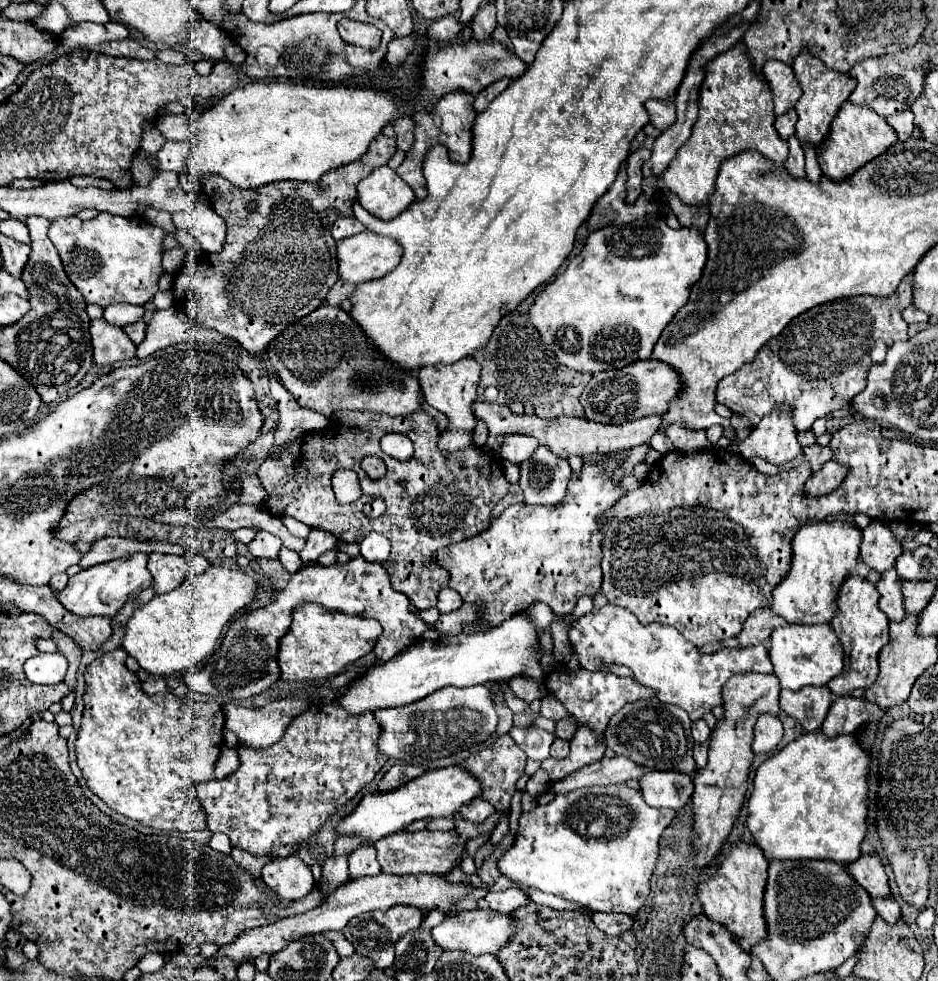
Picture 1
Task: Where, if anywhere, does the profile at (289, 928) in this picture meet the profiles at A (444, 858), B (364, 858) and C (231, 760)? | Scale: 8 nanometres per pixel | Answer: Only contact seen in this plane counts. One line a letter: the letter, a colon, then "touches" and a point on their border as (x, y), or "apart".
A: touches (413, 874)
B: touches (365, 875)
C: apart

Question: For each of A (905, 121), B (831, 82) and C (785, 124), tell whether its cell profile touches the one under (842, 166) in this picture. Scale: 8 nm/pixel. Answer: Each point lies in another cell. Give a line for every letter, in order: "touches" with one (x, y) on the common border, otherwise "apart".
A: touches (893, 128)
B: touches (831, 124)
C: apart

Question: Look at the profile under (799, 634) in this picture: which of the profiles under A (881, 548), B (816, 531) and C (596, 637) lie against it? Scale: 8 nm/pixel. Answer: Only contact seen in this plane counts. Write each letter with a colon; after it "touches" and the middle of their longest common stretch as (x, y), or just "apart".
A: apart
B: touches (807, 623)
C: touches (770, 658)

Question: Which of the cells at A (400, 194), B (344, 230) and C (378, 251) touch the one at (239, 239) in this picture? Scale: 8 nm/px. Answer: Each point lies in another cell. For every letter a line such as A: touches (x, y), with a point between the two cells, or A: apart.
A: touches (364, 178)
B: touches (334, 222)
C: touches (336, 260)

